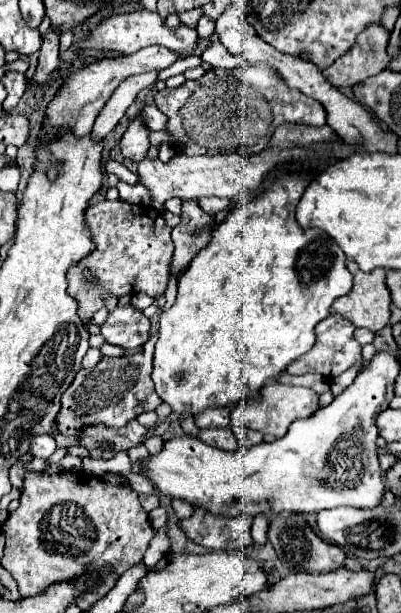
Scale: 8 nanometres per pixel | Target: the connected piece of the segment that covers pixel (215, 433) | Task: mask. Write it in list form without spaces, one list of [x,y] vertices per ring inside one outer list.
[[[199,428],[197,436],[201,442],[205,442],[209,446],[215,446],[215,448],[221,448],[227,452],[239,450],[239,444],[237,444],[231,428]]]

